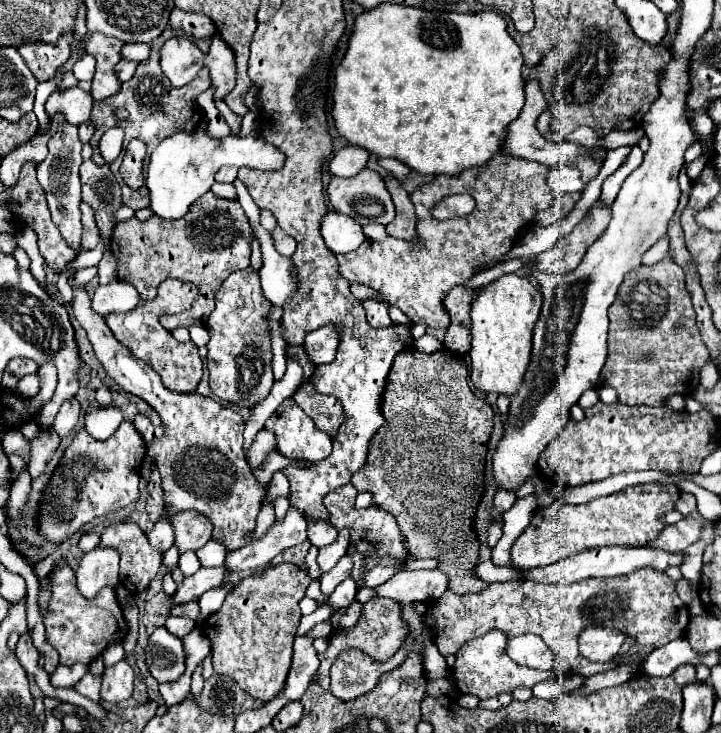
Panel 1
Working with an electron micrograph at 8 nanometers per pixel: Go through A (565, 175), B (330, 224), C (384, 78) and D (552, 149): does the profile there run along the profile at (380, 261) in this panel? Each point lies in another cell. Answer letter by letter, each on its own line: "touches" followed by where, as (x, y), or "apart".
A: touches (549, 185)
B: touches (353, 250)
C: touches (469, 169)
D: touches (527, 159)

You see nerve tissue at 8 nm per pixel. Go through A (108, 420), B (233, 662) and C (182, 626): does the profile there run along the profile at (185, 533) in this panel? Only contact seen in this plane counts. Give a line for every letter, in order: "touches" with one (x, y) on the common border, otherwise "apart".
A: apart
B: apart
C: apart

